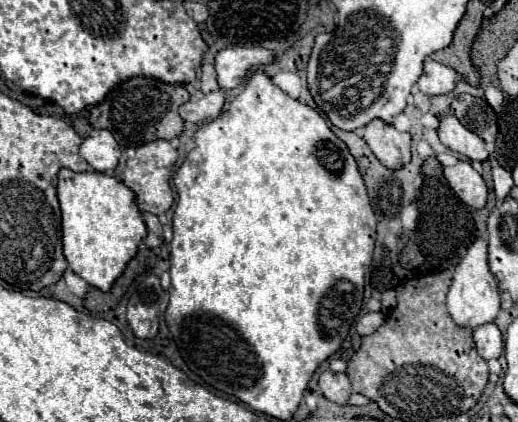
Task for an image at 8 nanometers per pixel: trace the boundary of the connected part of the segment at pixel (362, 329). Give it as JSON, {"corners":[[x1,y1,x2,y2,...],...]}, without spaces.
{"corners":[[365,313,357,319,355,323,355,331,363,337,363,335,371,335,373,331,377,331,381,327,381,323,385,321,383,313]]}

